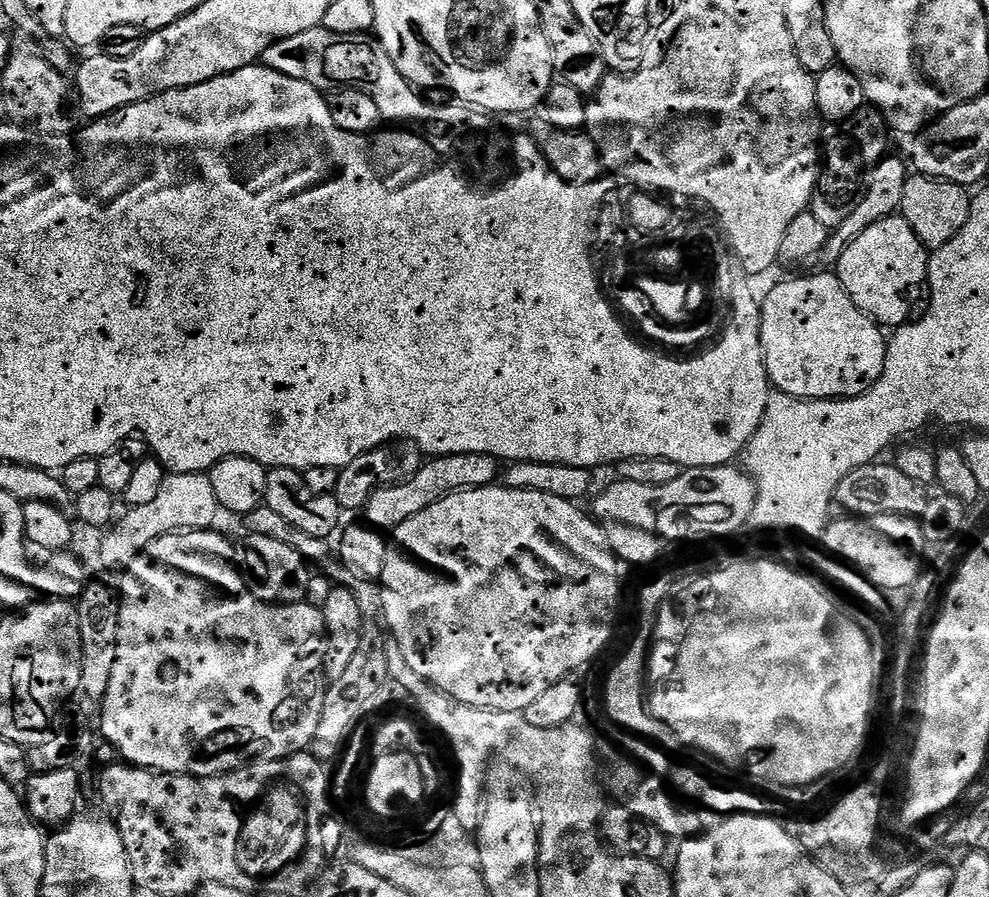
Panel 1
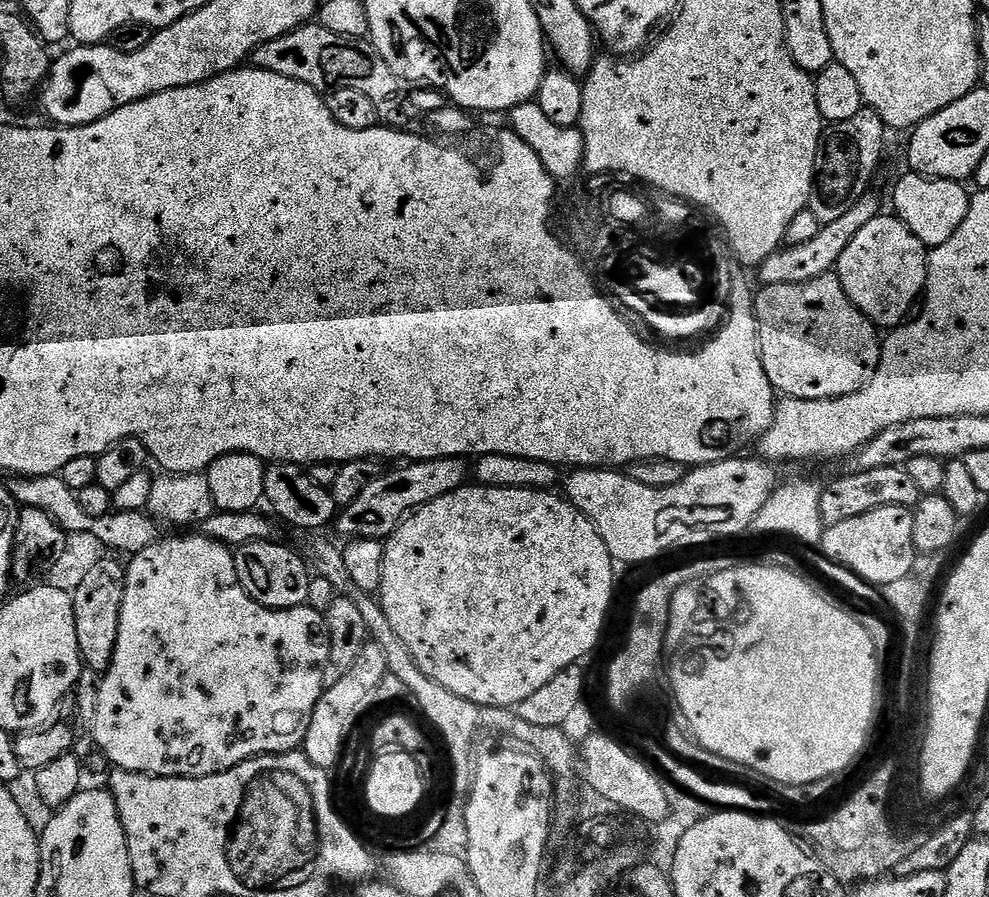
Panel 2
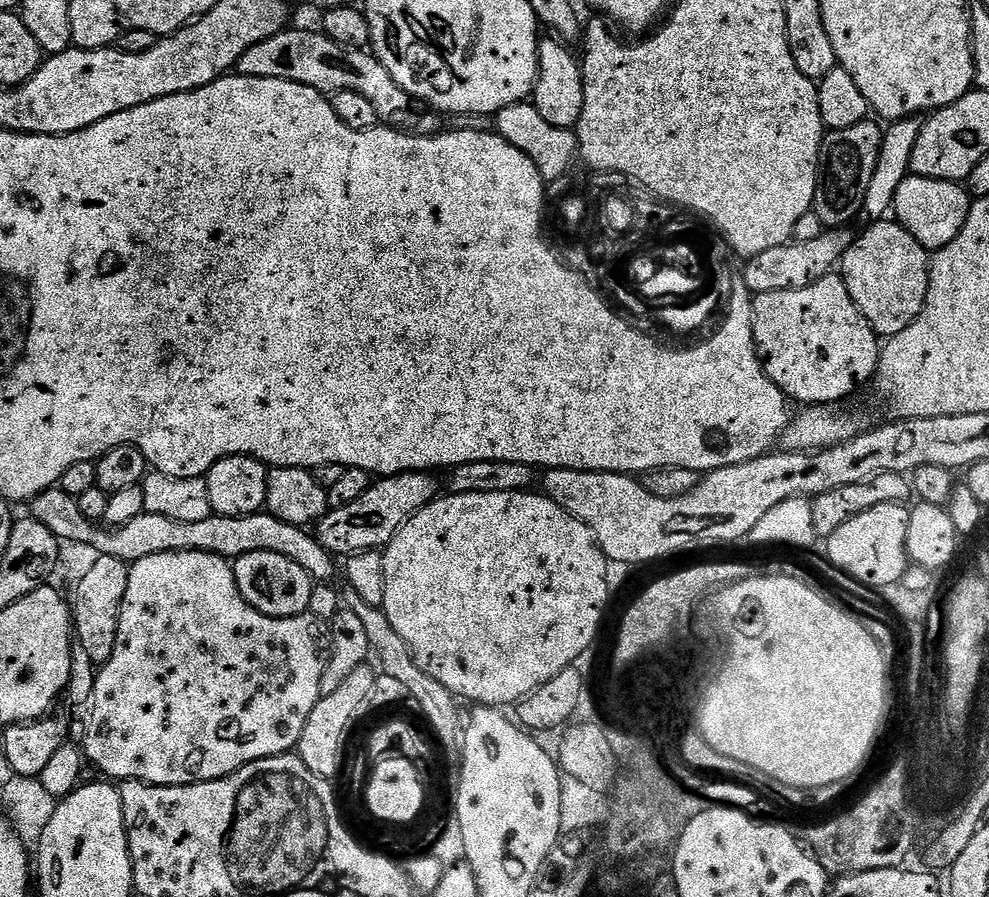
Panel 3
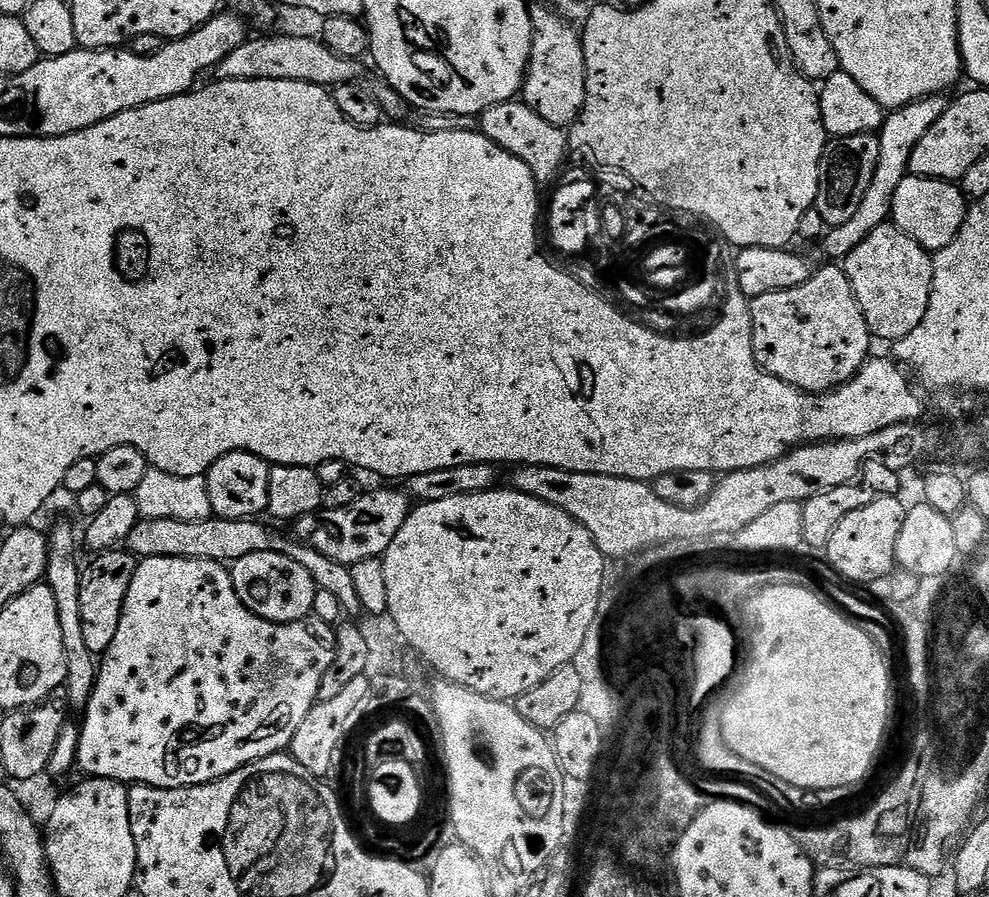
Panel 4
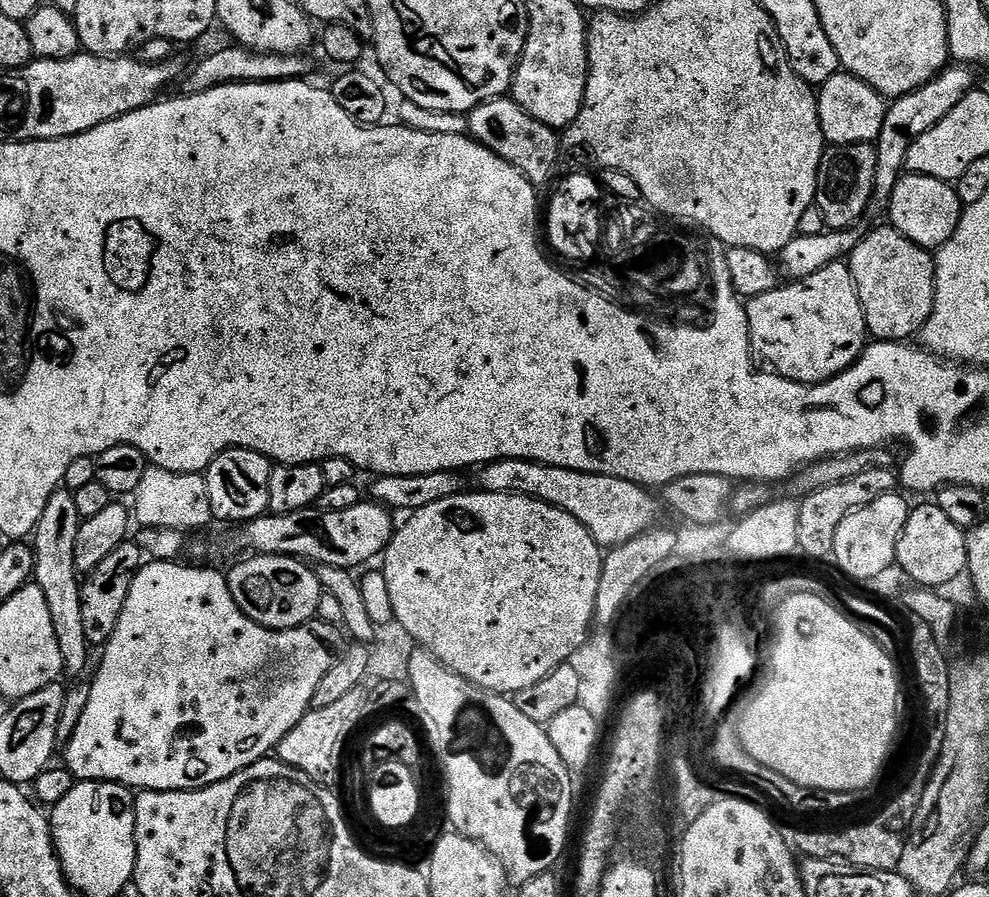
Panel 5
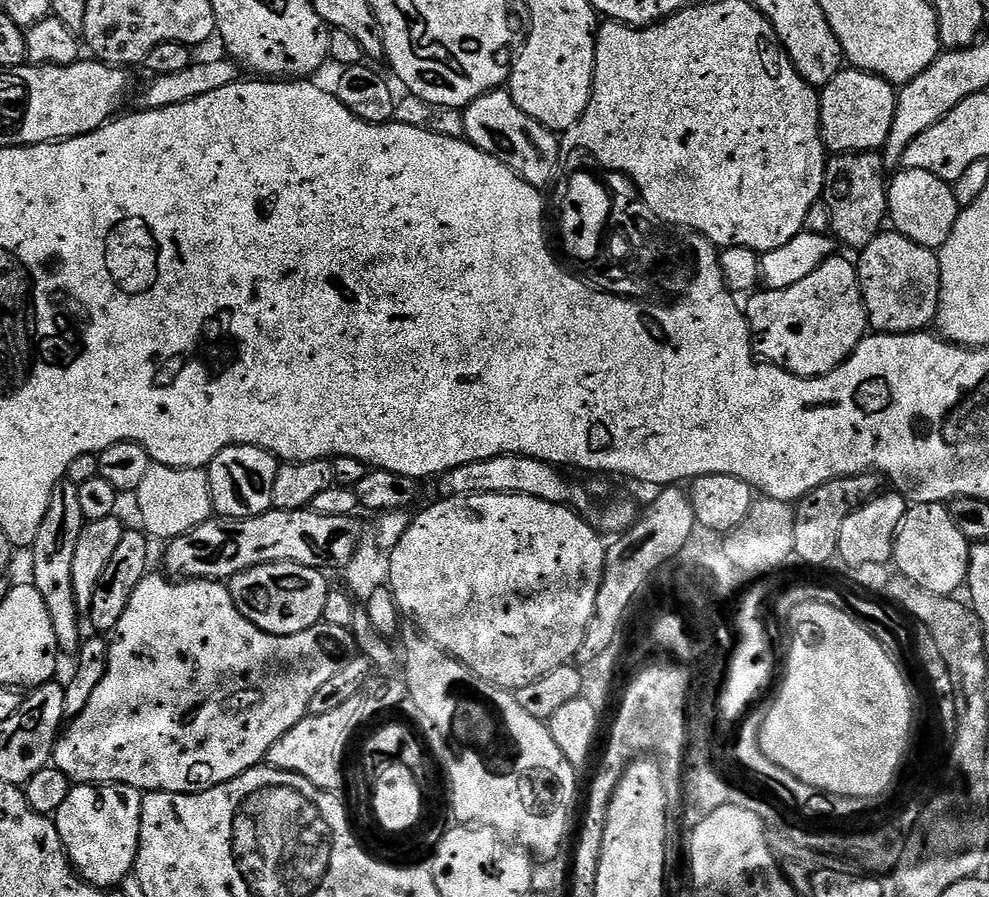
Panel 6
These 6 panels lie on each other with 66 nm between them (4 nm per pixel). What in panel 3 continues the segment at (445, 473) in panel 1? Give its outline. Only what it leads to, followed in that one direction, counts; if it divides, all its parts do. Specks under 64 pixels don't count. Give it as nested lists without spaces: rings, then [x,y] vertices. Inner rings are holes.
[[[403,472],[397,476],[377,479],[350,506],[334,508],[315,525],[314,535],[321,546],[337,558],[347,558],[357,552],[374,552],[387,548],[396,531],[407,520],[437,499],[435,475],[427,472]]]

